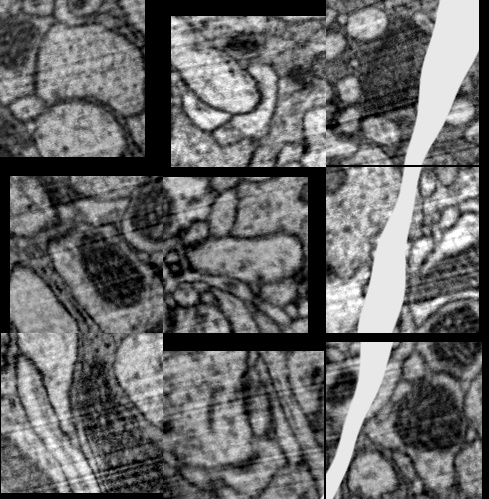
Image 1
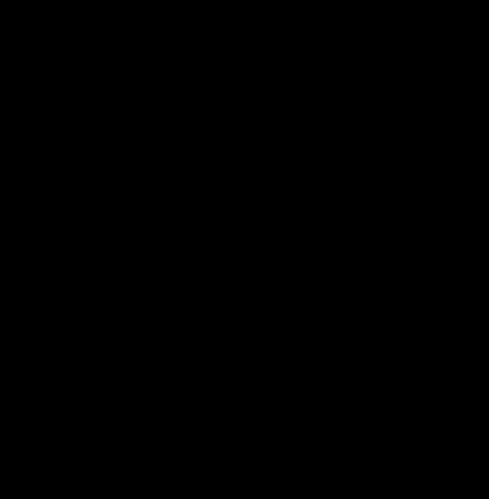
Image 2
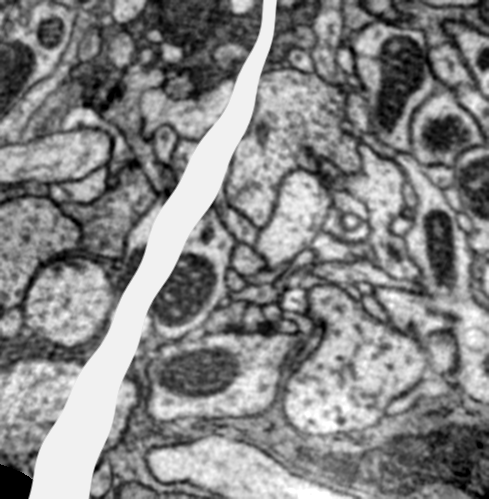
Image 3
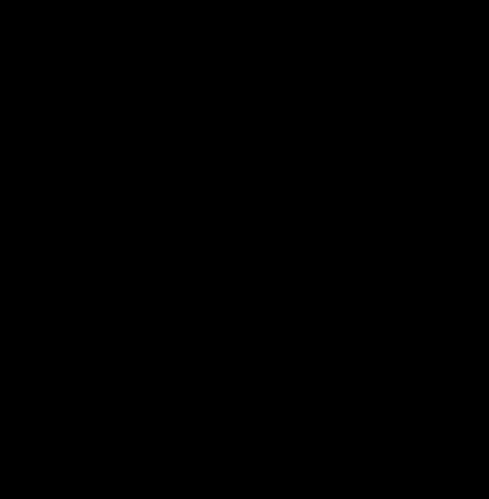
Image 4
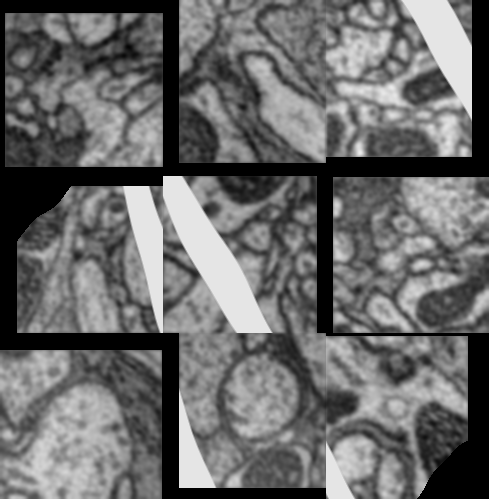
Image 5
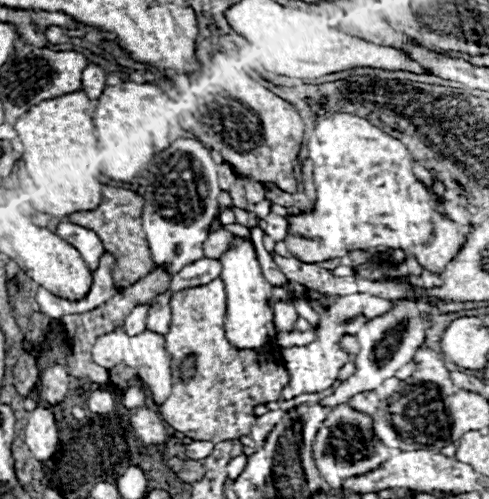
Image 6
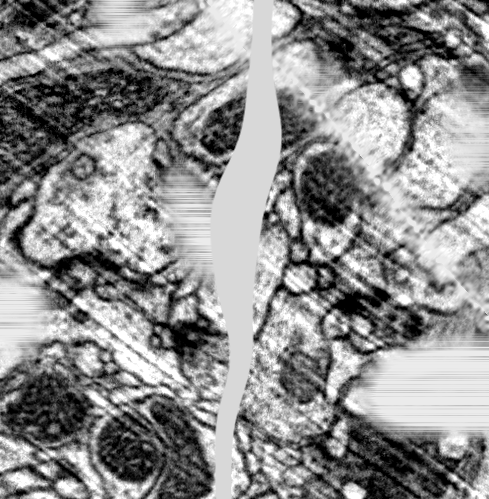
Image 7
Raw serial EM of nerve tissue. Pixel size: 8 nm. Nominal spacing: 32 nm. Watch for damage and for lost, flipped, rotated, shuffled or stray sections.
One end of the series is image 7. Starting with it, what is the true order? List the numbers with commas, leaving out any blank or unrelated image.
7, 1, 6, 3, 5

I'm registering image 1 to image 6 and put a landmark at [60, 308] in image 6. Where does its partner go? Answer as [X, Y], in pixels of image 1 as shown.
[270, 83]

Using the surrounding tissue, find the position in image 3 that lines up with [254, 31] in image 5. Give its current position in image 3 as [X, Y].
[135, 477]

